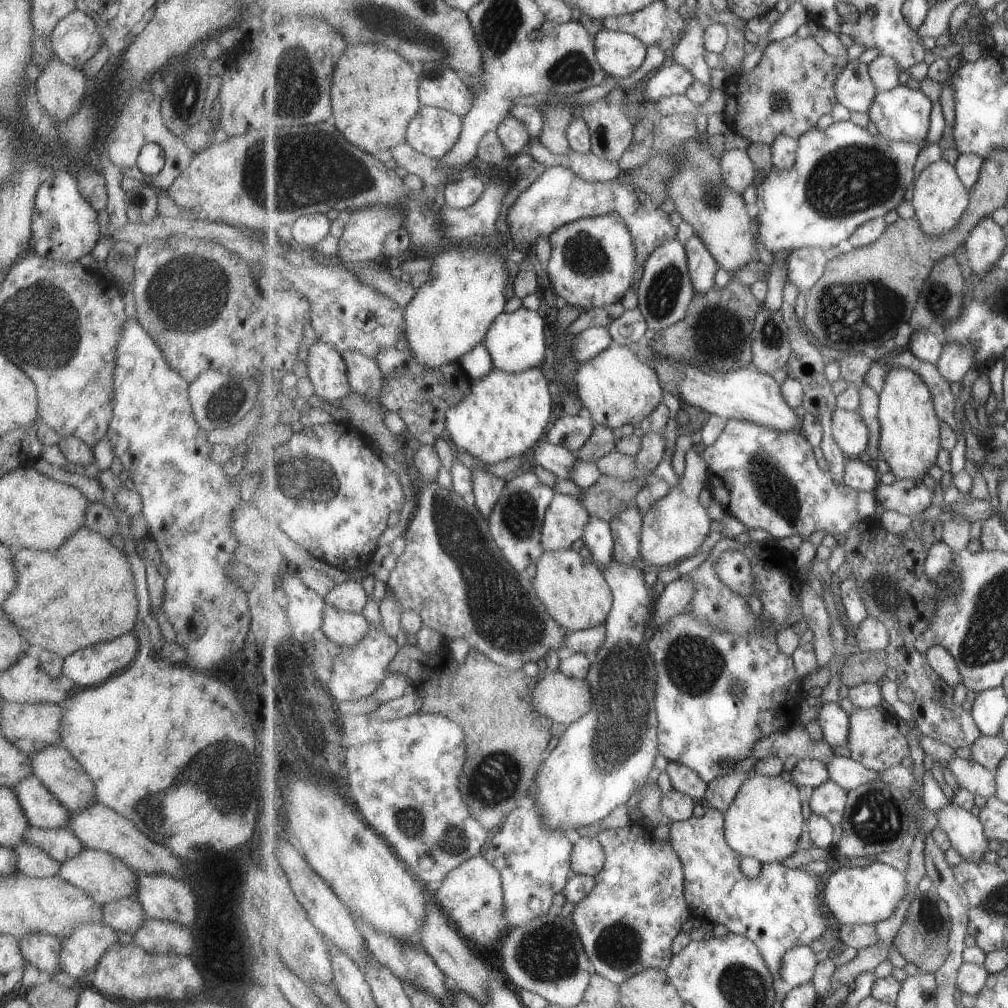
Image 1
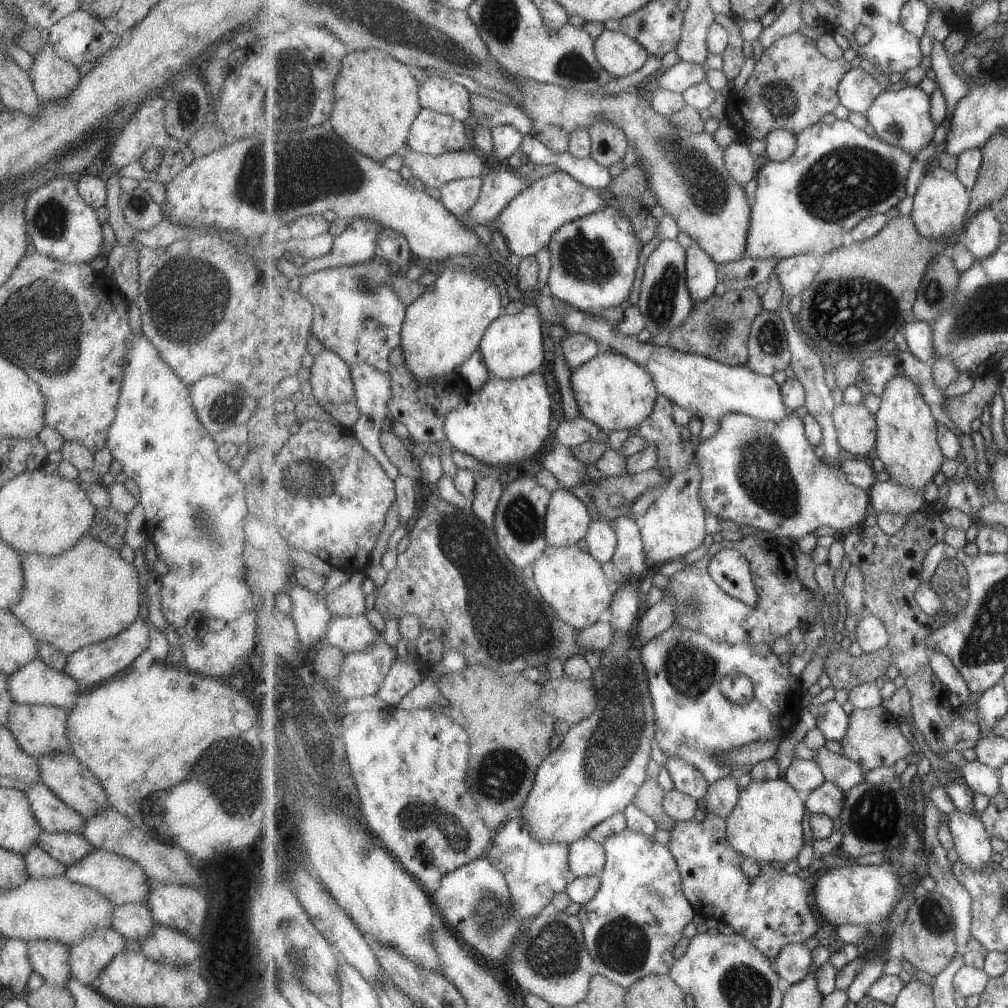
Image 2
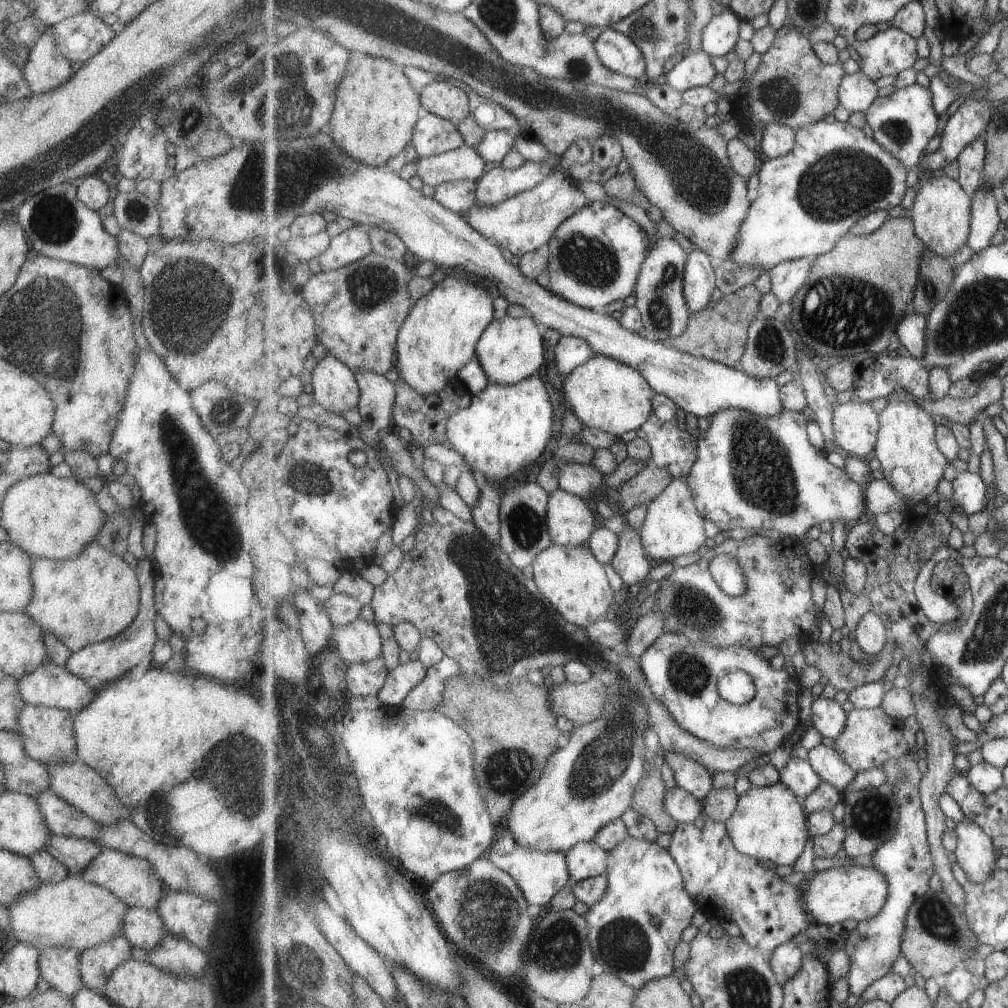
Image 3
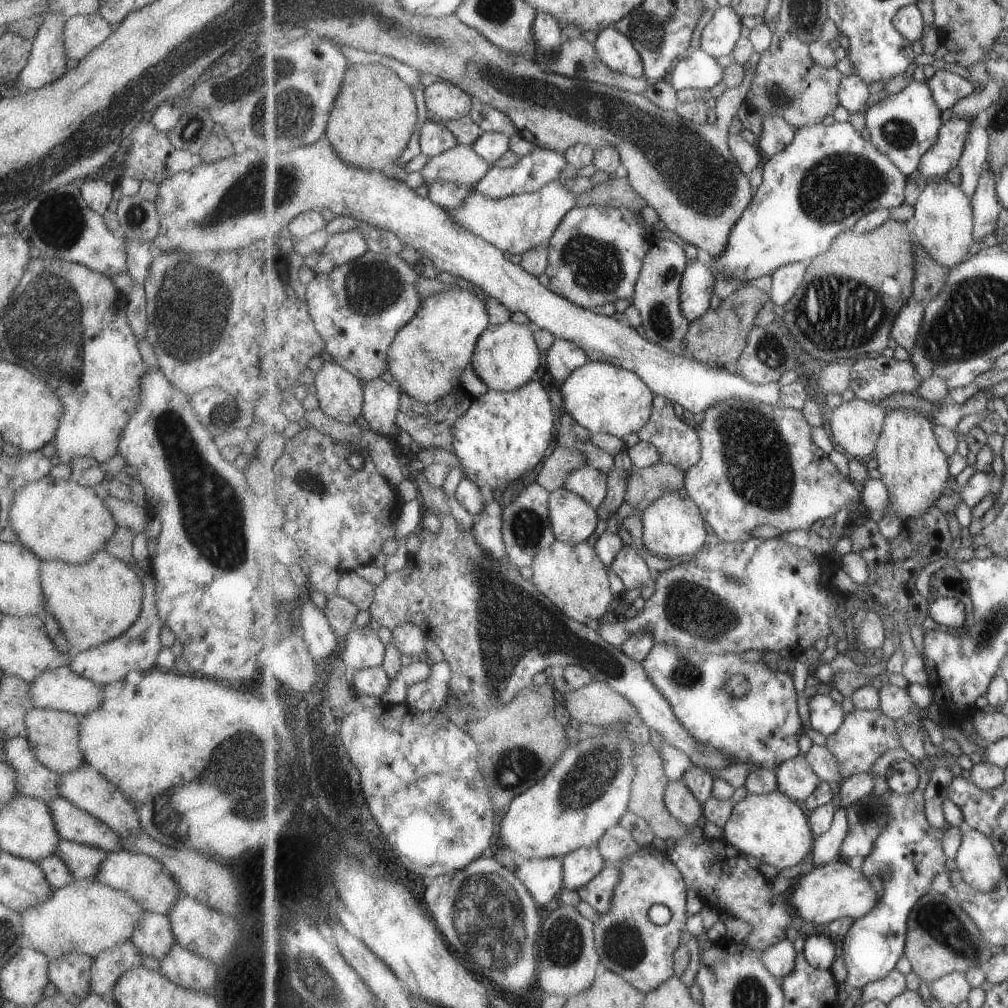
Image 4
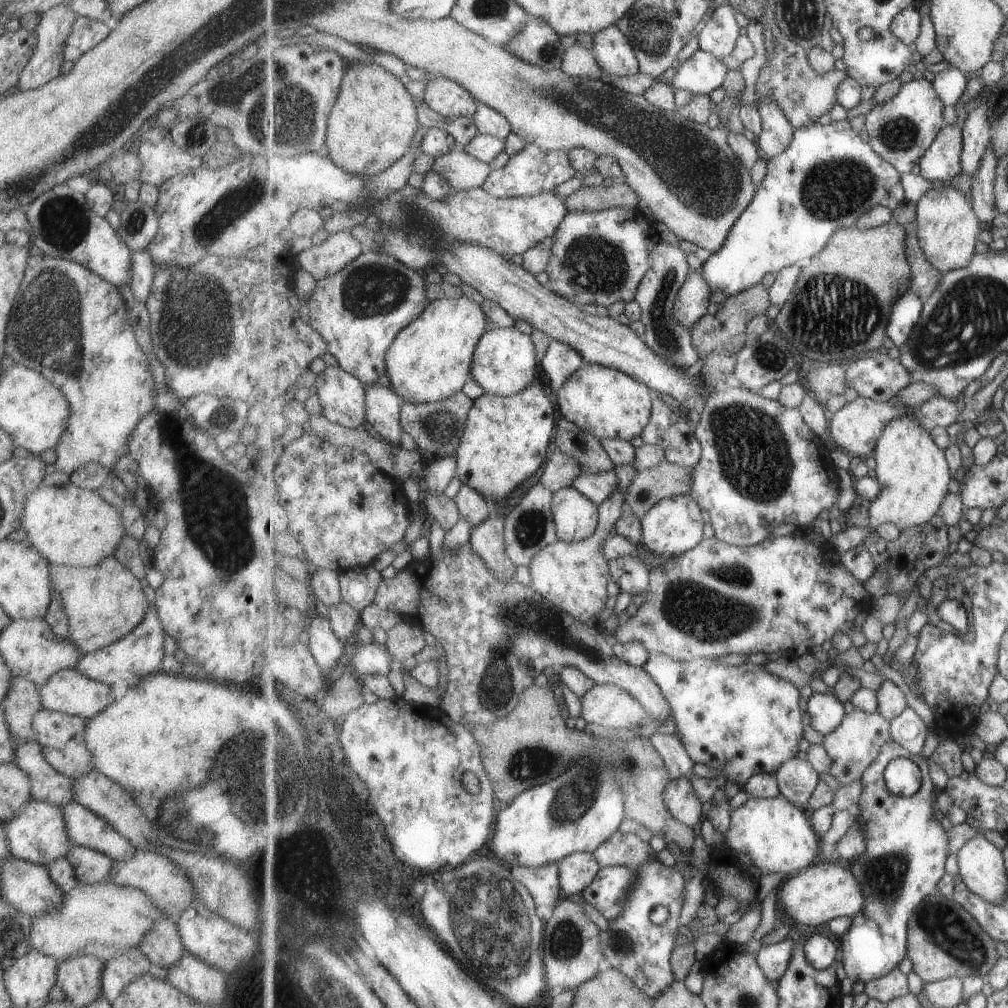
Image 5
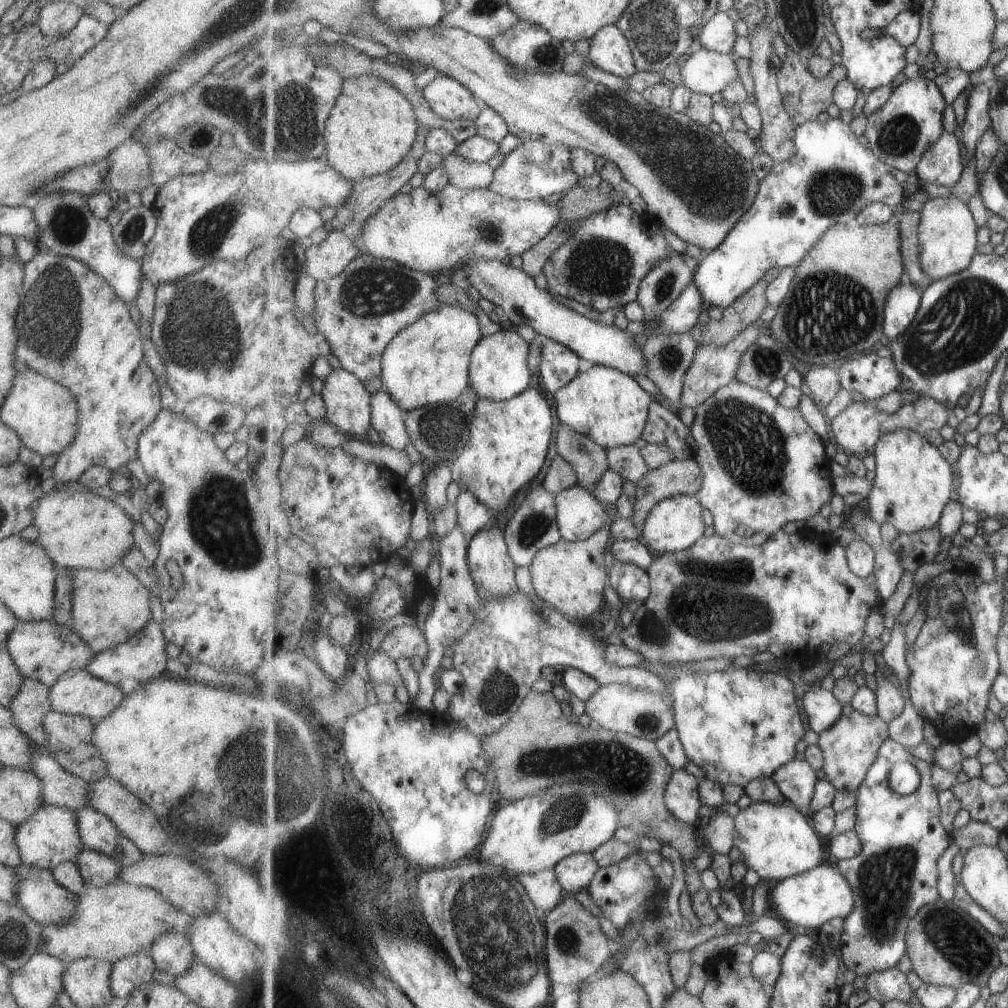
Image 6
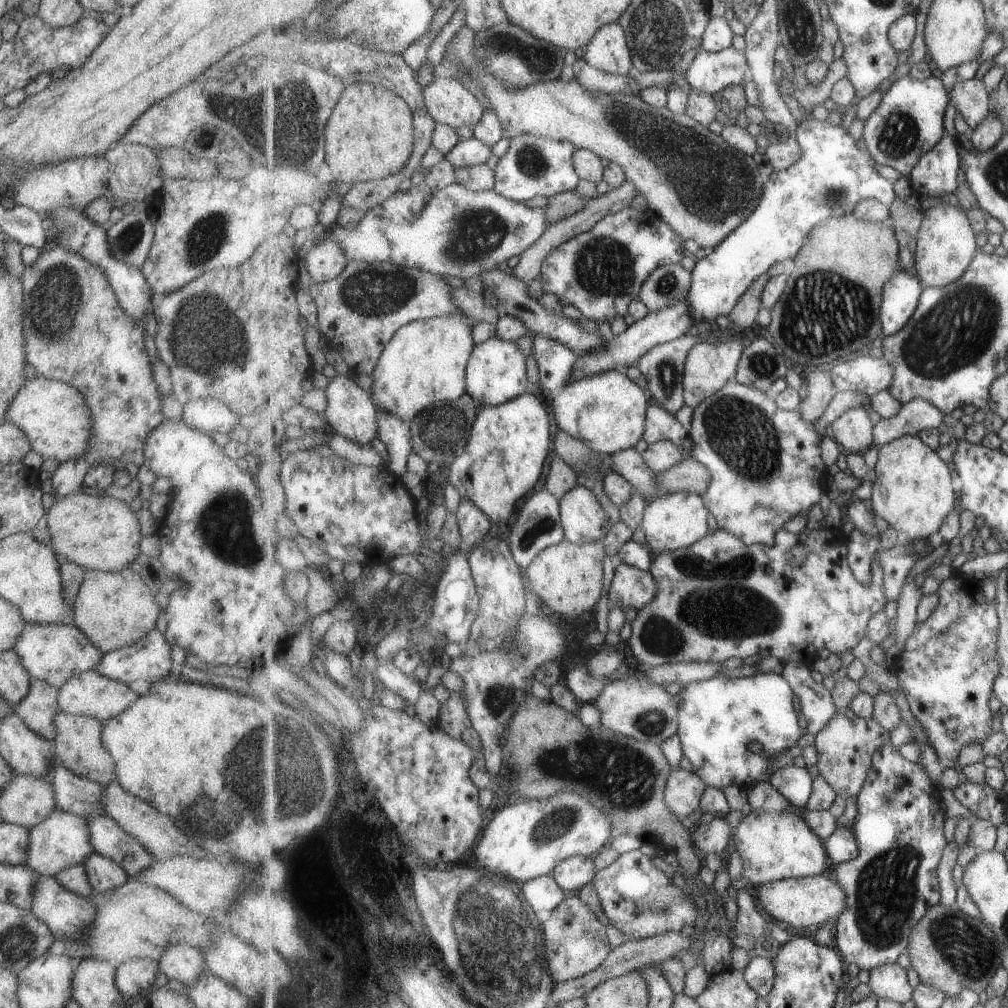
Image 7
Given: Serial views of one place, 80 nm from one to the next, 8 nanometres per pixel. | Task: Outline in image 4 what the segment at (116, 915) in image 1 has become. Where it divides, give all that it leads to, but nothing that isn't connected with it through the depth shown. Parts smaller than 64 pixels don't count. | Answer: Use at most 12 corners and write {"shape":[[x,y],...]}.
{"shape":[[142,911],[130,942],[159,961],[176,941],[167,915]]}

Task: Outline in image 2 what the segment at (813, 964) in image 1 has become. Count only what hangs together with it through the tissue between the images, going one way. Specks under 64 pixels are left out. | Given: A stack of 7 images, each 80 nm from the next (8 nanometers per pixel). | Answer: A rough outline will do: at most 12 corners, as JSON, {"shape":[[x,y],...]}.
{"shape":[[788,944],[773,961],[785,986],[813,970],[811,950]]}

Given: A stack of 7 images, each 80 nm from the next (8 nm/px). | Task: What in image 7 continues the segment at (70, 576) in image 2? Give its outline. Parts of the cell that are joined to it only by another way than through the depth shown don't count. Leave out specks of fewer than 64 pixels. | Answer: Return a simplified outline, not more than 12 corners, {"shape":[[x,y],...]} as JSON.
{"shape":[[130,568],[84,569],[73,625],[102,653],[140,641],[160,608]]}

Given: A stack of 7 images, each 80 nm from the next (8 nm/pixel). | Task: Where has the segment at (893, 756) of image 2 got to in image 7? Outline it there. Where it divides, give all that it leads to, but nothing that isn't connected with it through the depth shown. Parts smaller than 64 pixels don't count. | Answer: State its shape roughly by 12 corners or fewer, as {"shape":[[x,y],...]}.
{"shape":[[837,712],[815,736],[819,774],[857,798],[891,734]]}

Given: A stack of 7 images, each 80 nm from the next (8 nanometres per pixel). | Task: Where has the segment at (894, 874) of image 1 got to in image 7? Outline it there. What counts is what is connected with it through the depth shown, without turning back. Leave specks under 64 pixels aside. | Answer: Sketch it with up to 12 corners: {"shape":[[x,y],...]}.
{"shape":[[827,873],[758,887],[764,914],[791,927],[832,922],[847,895]]}

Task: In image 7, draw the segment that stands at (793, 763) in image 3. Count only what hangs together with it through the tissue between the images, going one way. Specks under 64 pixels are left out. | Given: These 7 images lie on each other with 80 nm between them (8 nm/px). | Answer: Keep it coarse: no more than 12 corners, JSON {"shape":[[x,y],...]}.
{"shape":[[785,766],[771,783],[797,811],[807,809],[814,778],[806,767]]}

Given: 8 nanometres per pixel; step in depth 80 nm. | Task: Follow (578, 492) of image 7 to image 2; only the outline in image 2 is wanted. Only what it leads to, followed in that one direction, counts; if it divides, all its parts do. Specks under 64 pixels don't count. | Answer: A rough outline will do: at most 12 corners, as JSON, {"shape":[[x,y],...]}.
{"shape":[[569,489],[552,493],[545,520],[548,544],[575,546],[593,522]]}

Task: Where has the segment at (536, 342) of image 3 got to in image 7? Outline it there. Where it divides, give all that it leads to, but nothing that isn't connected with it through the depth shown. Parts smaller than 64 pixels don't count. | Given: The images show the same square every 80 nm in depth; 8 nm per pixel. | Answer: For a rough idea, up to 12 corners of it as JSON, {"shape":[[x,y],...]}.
{"shape":[[496,336],[473,349],[466,392],[487,407],[527,392],[518,342]]}

